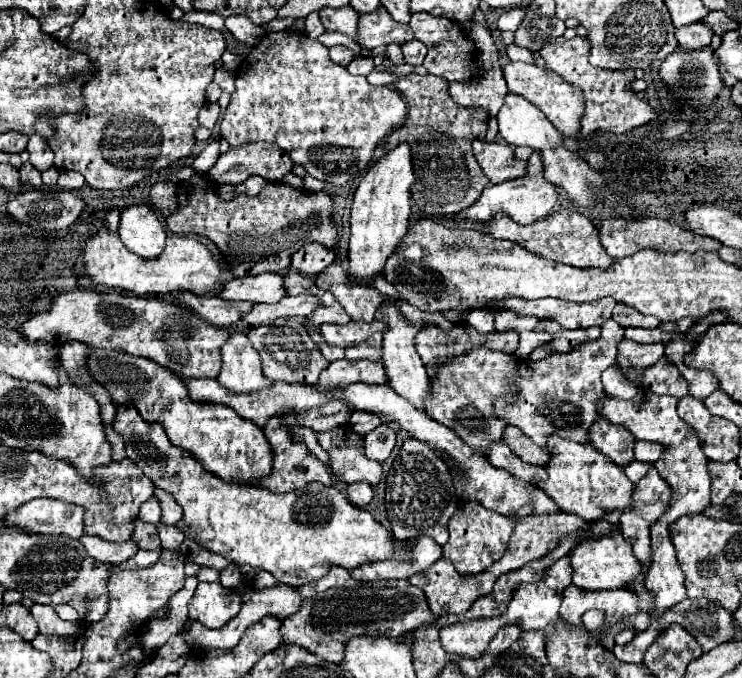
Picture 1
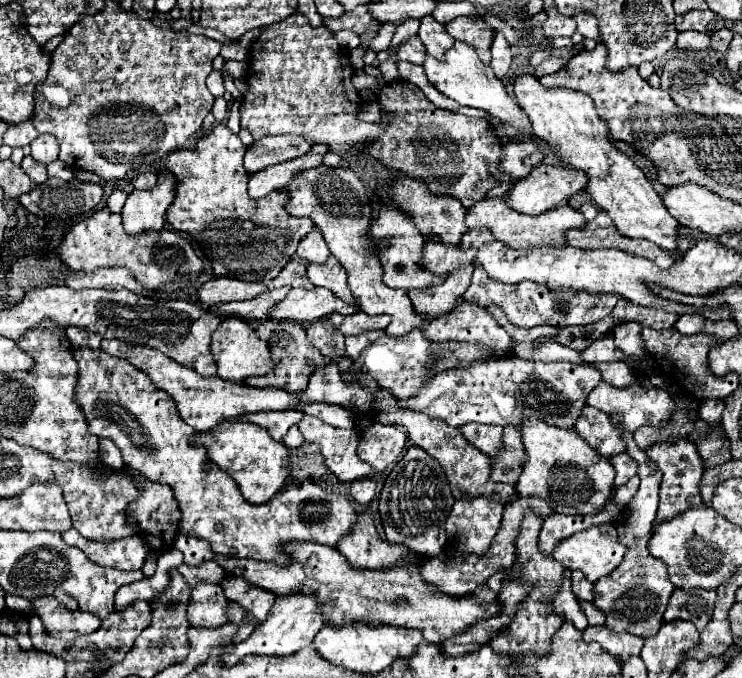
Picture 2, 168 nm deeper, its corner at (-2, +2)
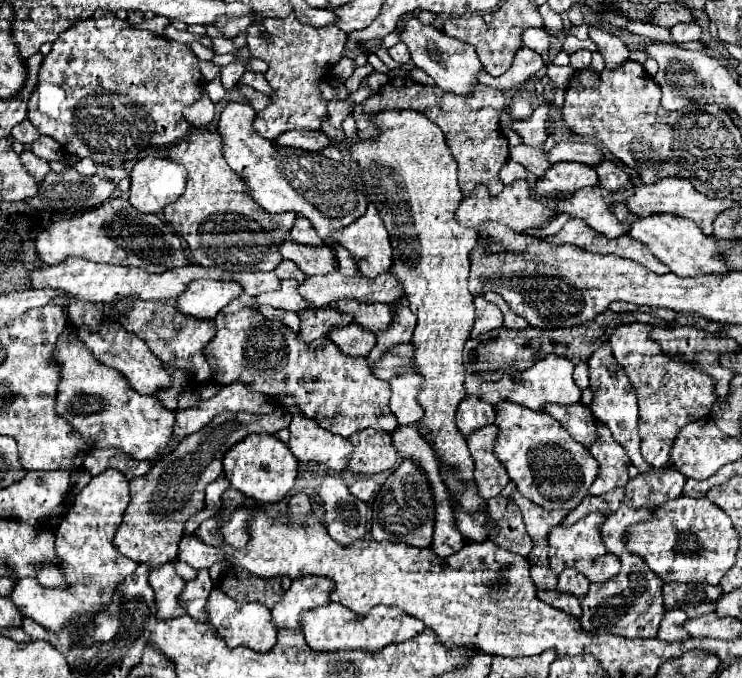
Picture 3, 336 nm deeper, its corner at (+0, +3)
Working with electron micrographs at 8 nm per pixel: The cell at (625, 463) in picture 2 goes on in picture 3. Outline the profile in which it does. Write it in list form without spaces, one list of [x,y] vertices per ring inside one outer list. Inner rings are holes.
[[[598,423],[600,439],[592,443],[590,453],[600,463],[600,473],[590,487],[590,495],[602,495],[614,487],[624,487],[628,483],[630,459],[620,443],[610,435],[610,429]]]

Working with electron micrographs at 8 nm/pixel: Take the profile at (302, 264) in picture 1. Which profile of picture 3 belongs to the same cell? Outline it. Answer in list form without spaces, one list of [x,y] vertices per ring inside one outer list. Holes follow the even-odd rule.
[[[304,217],[296,219],[296,223],[294,223],[292,231],[290,231],[290,237],[292,237],[292,241],[302,243],[302,245],[312,245],[312,247],[324,245],[324,241],[318,237],[316,229],[312,227],[312,223],[308,219],[304,219]]]

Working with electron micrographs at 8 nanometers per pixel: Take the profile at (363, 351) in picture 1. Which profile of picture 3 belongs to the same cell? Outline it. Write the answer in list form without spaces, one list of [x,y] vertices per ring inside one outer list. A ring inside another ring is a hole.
[[[356,323],[332,329],[328,333],[328,339],[334,341],[340,347],[340,351],[346,353],[346,355],[362,355],[362,357],[366,357],[372,351],[372,347],[376,345],[376,335],[364,331]]]

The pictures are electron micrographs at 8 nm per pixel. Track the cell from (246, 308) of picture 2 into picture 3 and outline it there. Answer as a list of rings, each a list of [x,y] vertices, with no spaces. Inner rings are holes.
[[[286,279],[286,281],[282,281],[280,289],[256,297],[254,303],[256,303],[256,307],[270,305],[274,309],[284,309],[284,311],[300,313],[300,311],[304,311],[308,307],[308,303],[298,295],[296,287],[298,287],[298,281],[296,279]]]

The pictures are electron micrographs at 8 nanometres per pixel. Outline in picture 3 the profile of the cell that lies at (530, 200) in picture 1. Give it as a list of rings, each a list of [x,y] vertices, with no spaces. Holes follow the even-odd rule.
[[[554,163],[544,177],[536,181],[536,195],[550,193],[574,193],[584,187],[598,185],[598,175],[584,163]]]

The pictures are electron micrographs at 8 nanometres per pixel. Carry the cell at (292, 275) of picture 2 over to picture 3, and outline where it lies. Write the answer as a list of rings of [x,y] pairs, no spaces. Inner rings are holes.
[[[284,259],[284,261],[274,269],[274,273],[278,273],[278,277],[280,277],[280,279],[294,277],[294,279],[298,279],[300,283],[304,283],[304,281],[306,281],[306,275],[304,275],[300,269],[296,269],[296,265],[294,265],[292,261],[288,261],[288,259]]]

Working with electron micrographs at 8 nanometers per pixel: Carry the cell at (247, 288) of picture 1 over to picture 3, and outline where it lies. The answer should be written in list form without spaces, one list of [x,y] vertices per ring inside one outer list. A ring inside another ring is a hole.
[[[196,279],[178,297],[178,311],[196,319],[214,319],[216,313],[242,293],[234,281]]]

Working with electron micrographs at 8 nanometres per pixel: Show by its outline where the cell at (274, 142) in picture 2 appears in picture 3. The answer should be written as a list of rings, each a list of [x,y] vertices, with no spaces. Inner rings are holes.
[[[294,129],[286,131],[278,139],[274,139],[280,147],[296,147],[306,151],[318,151],[326,145],[330,145],[330,139],[322,131],[306,131],[306,129]]]

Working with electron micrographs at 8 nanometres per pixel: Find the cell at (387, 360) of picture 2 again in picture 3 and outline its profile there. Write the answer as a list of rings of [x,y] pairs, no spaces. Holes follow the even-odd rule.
[[[400,305],[396,309],[396,317],[394,321],[390,323],[390,327],[386,331],[380,331],[376,337],[378,337],[378,343],[376,347],[370,351],[370,355],[366,357],[370,365],[376,365],[384,353],[400,343],[408,343],[412,341],[412,331],[416,327],[416,315],[408,309],[408,305]]]

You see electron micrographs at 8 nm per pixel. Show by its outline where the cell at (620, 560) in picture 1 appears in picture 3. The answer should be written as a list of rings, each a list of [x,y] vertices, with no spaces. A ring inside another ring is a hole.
[[[590,513],[584,519],[580,519],[578,523],[574,523],[572,527],[554,527],[548,533],[548,547],[550,547],[550,567],[560,573],[566,567],[574,567],[576,571],[580,571],[590,583],[604,583],[610,577],[614,577],[620,571],[620,561],[614,553],[610,553],[606,549],[606,545],[602,543],[602,523],[604,523],[604,515],[602,513]]]

